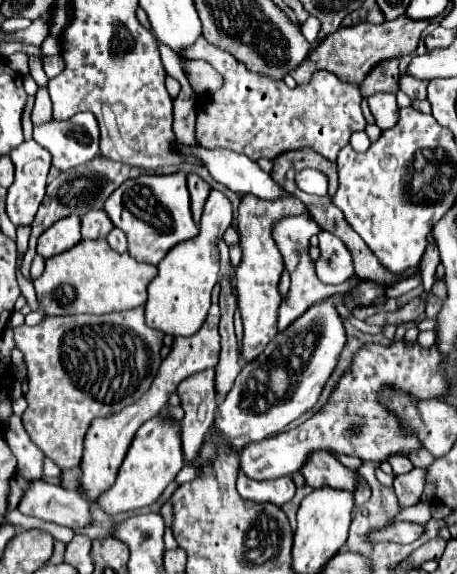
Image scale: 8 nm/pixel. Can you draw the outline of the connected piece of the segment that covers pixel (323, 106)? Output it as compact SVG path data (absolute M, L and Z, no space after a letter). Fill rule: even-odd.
M204 37L190 49L190 57L210 63L224 75L224 87L210 93L208 101L198 105L196 141L206 149L230 149L258 161L260 157L274 159L286 151L312 147L328 161L336 161L338 151L348 145L350 135L366 127L360 111L360 87L342 83L328 71L316 71L310 83L290 89L284 81L270 81L268 77L250 73L230 53L216 49Z

